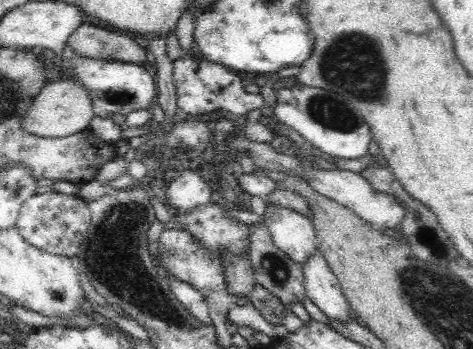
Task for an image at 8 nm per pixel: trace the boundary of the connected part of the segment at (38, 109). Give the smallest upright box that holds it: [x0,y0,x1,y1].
[22,78,97,137]

